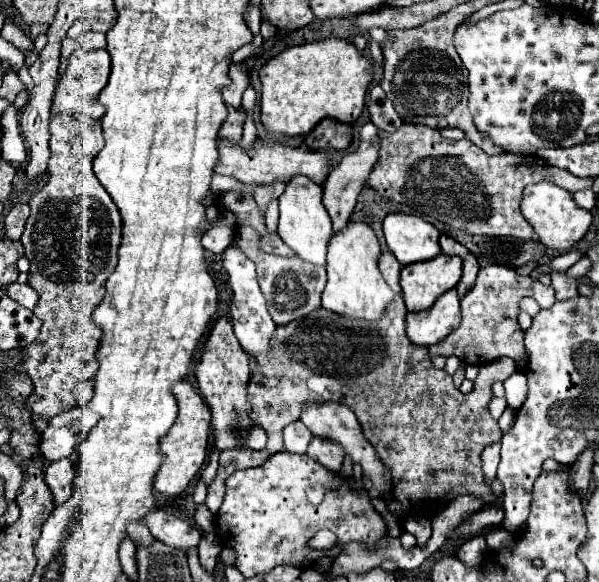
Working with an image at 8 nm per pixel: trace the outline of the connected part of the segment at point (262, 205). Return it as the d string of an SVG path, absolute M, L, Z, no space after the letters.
M275 183L275 185L265 185L265 187L255 187L255 201L257 201L257 207L265 213L267 211L267 205L273 201L273 199L279 199L279 195L283 193L285 185L283 183Z

